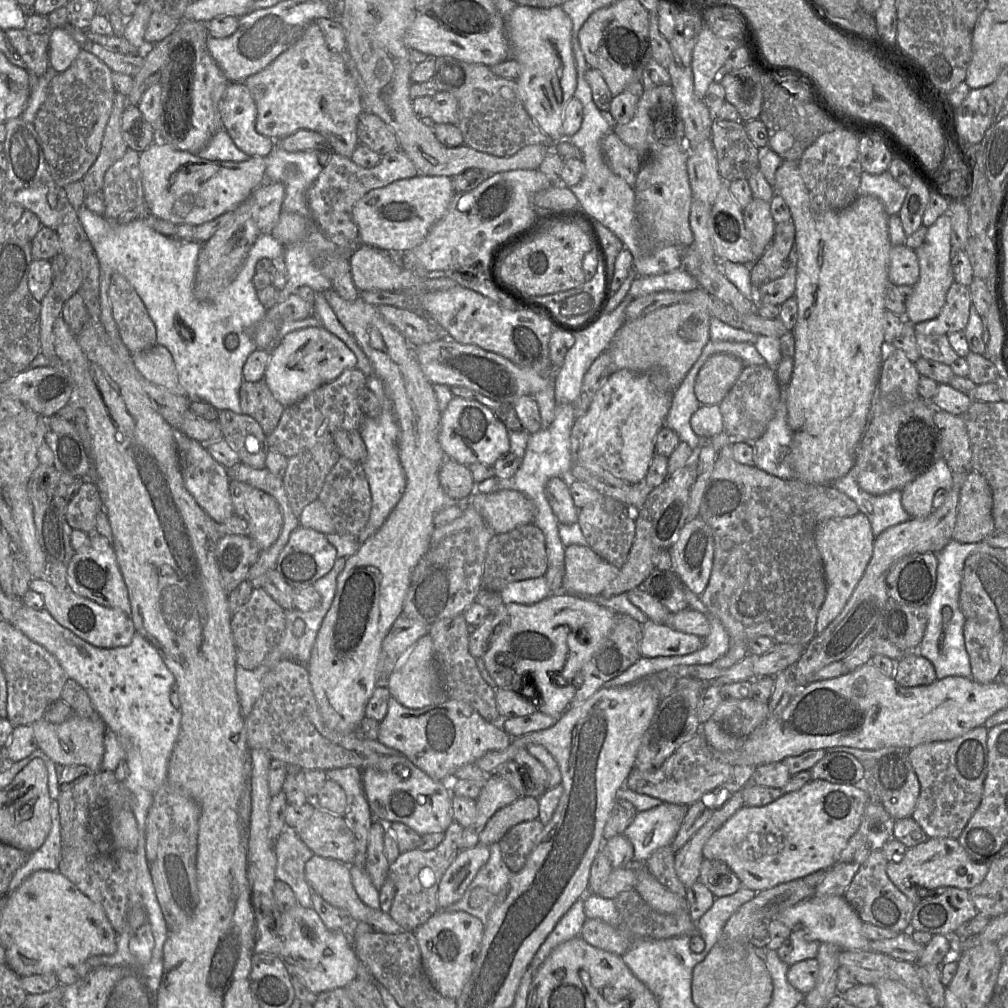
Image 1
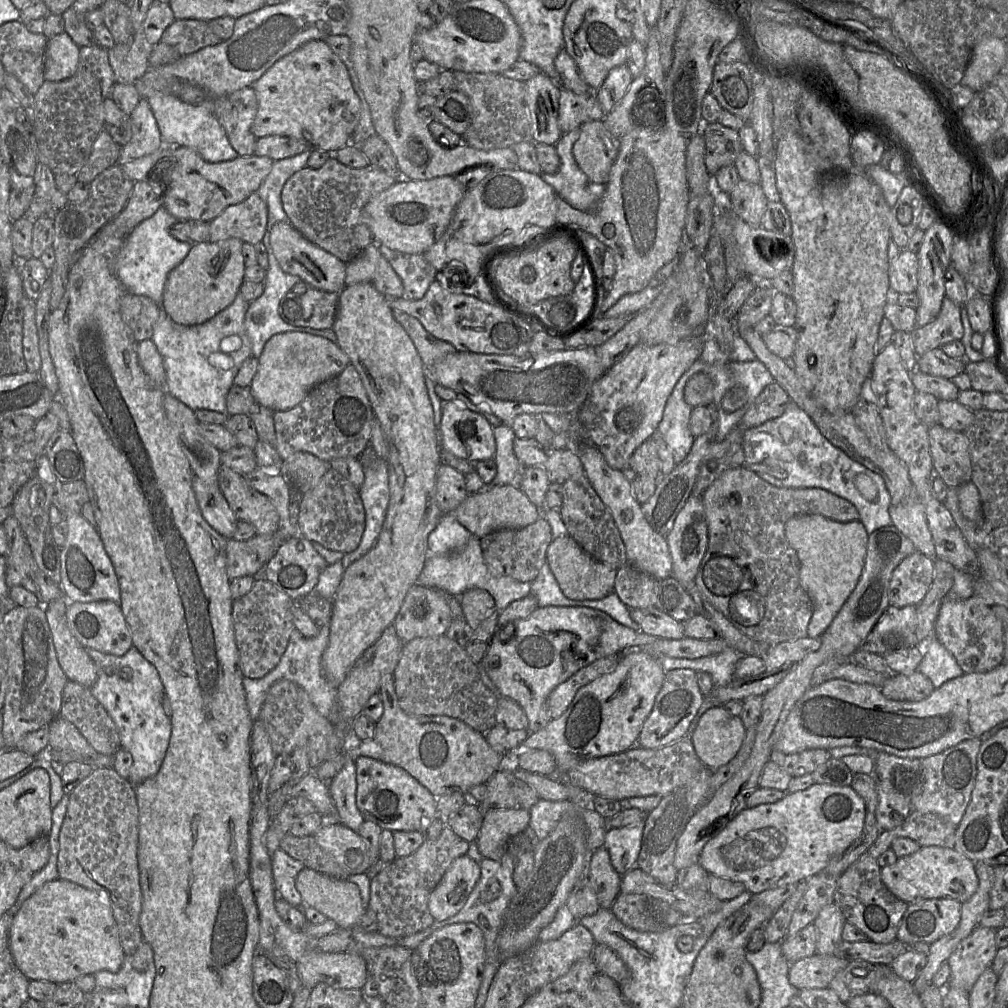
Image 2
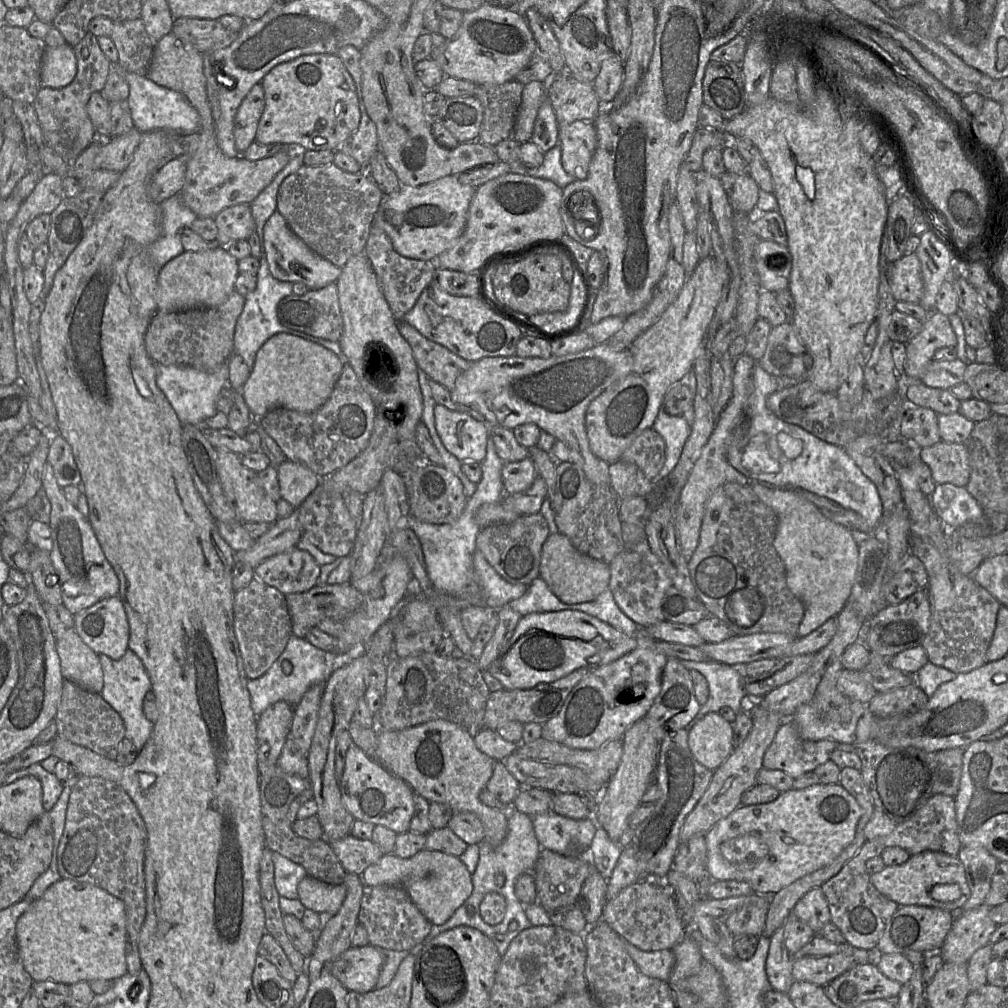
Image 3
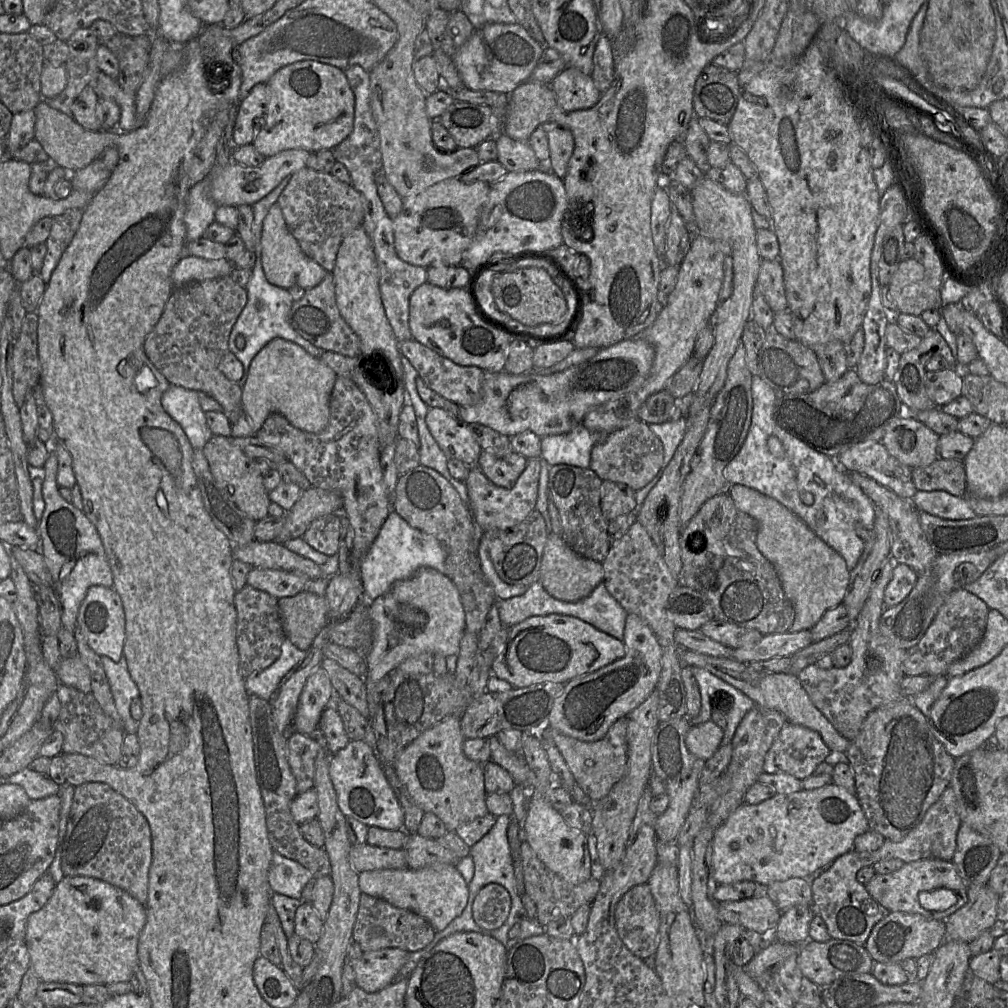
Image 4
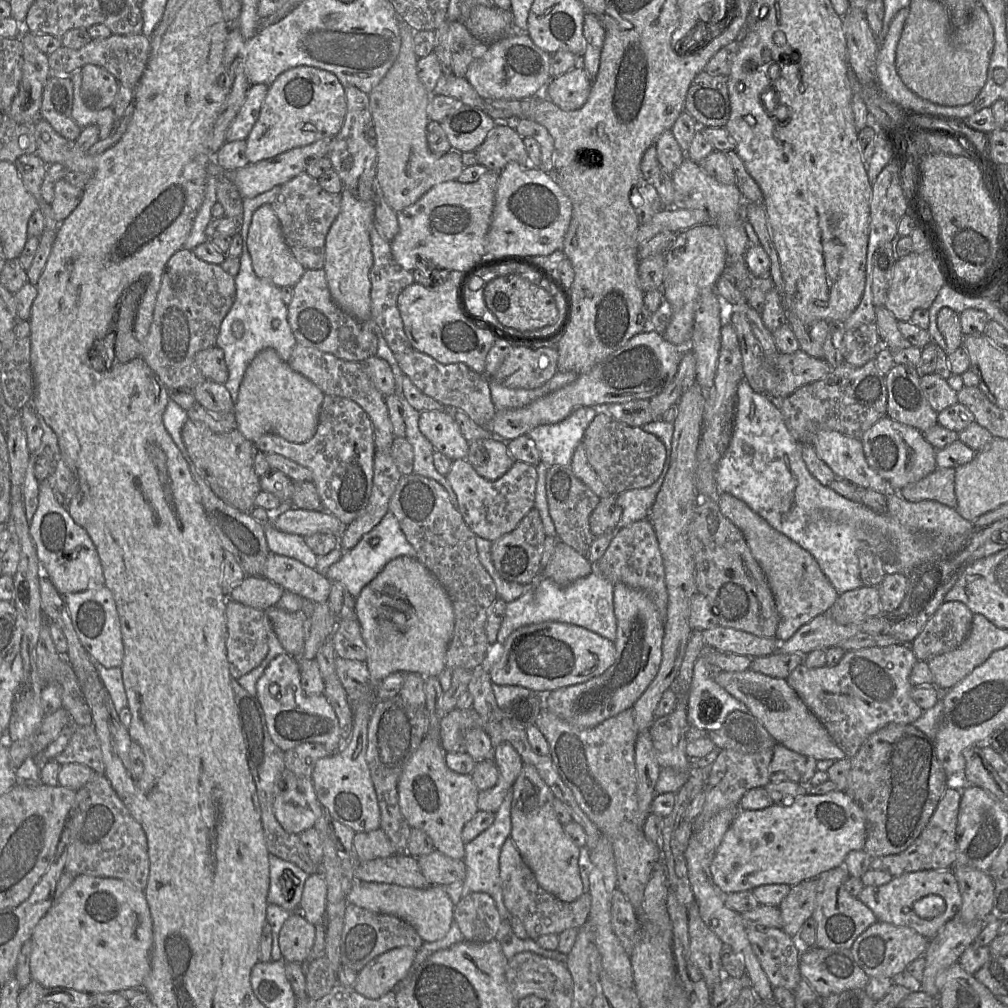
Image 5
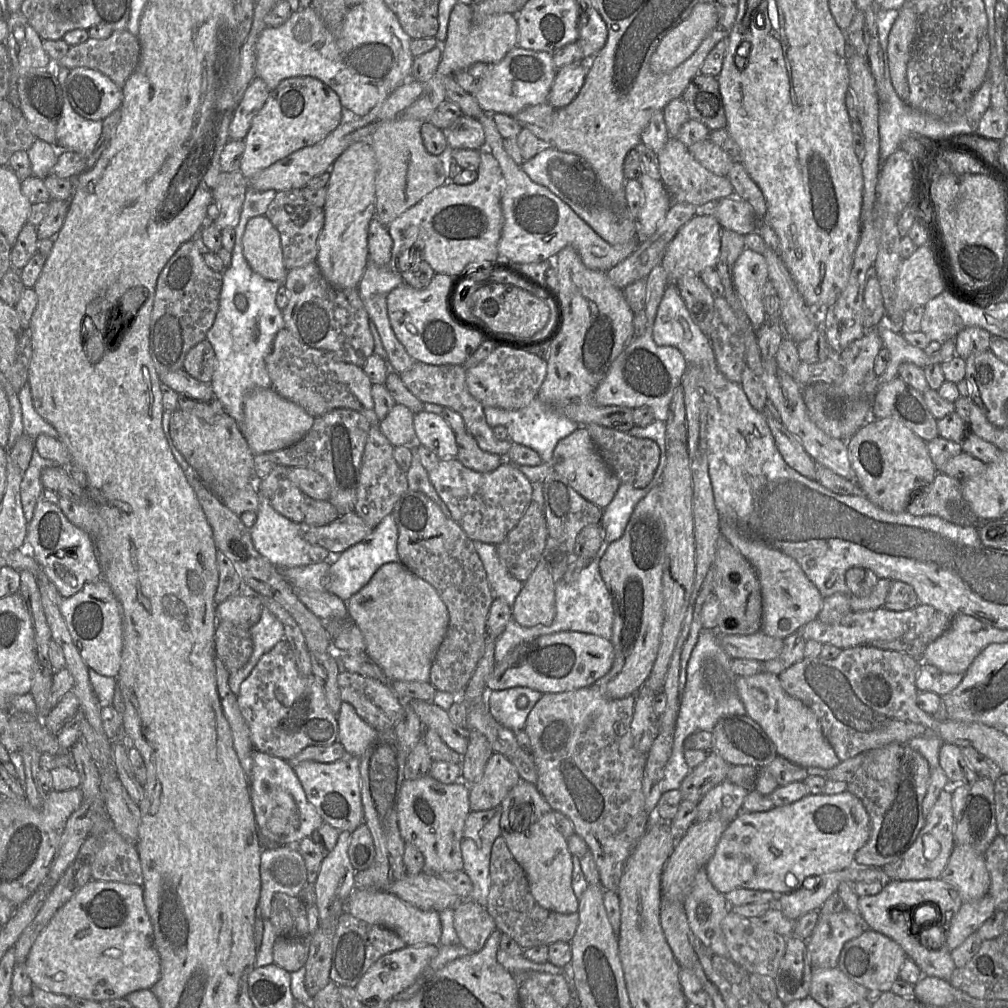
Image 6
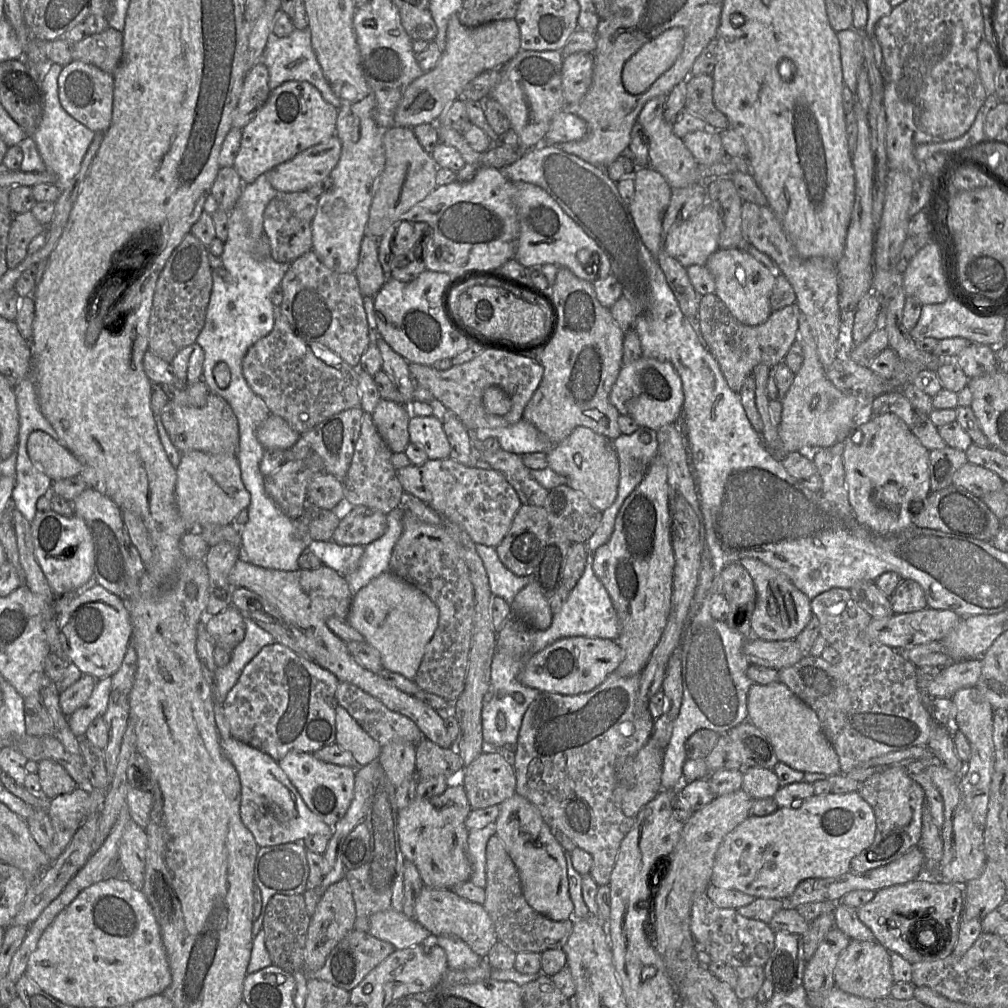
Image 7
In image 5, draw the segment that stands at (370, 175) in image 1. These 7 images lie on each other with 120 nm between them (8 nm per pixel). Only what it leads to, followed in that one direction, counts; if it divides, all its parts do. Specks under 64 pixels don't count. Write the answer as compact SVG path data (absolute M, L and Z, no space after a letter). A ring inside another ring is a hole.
M302 173L281 186L279 194L270 206L279 219L285 242L295 259L306 270L323 269L325 240L340 212L340 194L326 192L319 185L318 179Z

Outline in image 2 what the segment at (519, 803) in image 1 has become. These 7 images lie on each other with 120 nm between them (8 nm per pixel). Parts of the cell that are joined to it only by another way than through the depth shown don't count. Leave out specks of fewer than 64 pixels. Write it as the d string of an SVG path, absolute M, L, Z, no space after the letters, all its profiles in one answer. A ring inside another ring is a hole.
M515 807L507 810L490 810L483 814L476 839L483 858L499 861L512 837L524 832L530 823L530 810Z

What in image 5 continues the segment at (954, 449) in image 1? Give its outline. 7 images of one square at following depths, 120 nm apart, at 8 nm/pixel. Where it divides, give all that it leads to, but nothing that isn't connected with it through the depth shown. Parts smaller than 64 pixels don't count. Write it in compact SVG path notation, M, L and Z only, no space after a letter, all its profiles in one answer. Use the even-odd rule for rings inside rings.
M939 468L924 478L907 484L899 494L910 502L935 500L952 508L957 507L955 468Z

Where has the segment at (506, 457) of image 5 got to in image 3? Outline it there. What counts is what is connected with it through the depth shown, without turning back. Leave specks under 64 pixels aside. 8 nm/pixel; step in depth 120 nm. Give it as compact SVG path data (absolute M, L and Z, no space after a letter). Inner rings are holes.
M529 456L518 462L504 463L501 475L505 493L510 495L528 490L538 473L532 457Z

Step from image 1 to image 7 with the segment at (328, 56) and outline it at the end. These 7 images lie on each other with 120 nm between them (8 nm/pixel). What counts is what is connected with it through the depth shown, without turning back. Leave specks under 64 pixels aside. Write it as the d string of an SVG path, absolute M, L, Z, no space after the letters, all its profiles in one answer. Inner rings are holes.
M287 81L270 92L260 111L242 129L240 149L233 167L245 184L291 160L304 150L335 134L338 109L326 102L320 91L305 81Z

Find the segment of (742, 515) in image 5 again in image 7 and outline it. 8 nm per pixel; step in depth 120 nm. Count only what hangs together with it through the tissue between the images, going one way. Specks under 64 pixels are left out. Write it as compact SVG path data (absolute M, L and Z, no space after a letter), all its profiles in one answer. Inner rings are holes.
M754 558L741 559L756 589L756 604L751 617L752 637L766 641L793 640L812 617L811 599L801 592L783 573Z

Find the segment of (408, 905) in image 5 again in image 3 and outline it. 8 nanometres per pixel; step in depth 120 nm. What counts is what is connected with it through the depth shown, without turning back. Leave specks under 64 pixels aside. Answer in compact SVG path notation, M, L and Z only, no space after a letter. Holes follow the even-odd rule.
M422 850L411 858L399 858L395 854L384 855L377 863L370 865L361 875L363 887L379 885L401 886L408 893L411 901L433 925L442 925L468 899L473 891L472 875L459 857L439 851Z

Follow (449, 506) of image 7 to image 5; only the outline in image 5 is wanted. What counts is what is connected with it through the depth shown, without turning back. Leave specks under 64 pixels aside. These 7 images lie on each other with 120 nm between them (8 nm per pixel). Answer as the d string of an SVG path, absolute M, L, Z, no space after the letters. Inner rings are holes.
M466 459L452 461L445 476L457 497L457 509L470 530L478 537L494 542L511 532L522 518L534 508L537 480L536 467L514 461L501 478L489 481L479 476Z

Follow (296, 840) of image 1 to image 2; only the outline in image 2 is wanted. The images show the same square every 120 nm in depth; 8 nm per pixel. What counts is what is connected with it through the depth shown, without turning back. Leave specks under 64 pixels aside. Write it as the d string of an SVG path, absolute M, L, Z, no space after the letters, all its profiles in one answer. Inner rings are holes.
M283 837L279 838L278 847L272 853L274 884L279 897L293 906L303 907L302 897L296 888L296 877L305 866L280 848L280 841Z

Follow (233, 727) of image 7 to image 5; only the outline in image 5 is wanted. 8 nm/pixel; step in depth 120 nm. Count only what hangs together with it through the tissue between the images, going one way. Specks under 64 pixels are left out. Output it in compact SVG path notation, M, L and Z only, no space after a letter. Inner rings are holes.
M287 653L278 655L256 683L256 695L263 709L272 741L283 752L303 743L320 743L332 752L342 746L337 715L324 694L307 695L300 684L300 659Z

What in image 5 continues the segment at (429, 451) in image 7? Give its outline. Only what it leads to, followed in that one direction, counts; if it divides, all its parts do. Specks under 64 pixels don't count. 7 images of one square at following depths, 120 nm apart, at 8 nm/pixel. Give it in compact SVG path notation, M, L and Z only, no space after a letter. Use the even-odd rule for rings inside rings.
M444 411L420 412L419 430L440 452L451 461L466 459L469 442L461 434L454 419Z

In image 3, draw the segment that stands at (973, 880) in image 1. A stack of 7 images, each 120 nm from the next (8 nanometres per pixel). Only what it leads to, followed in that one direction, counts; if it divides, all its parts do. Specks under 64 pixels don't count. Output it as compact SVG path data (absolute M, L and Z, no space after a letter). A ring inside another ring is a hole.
M924 851L911 855L903 864L885 866L872 874L870 880L881 894L900 906L929 906L957 913L970 897L962 862L957 856L942 852Z

